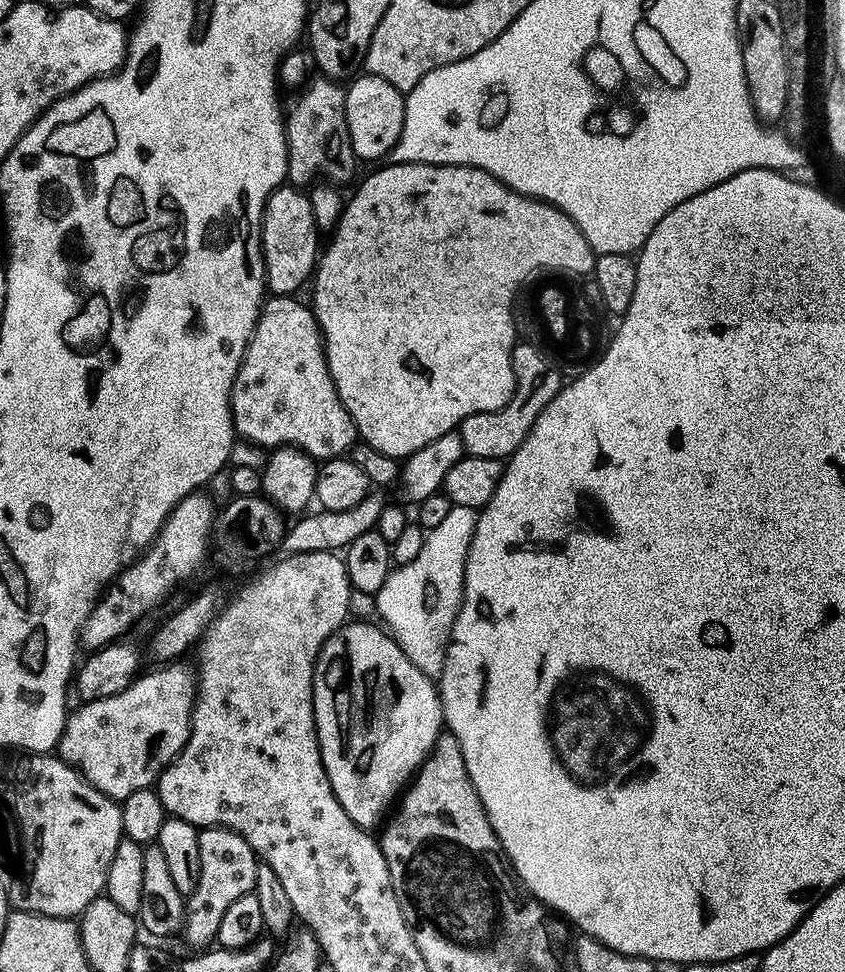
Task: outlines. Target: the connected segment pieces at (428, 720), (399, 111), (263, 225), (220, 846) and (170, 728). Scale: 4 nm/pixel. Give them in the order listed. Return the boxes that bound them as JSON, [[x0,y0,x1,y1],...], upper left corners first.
[[312,622,445,830],[344,74,405,161],[260,187,318,296],[182,827,258,950],[58,662,196,802]]

